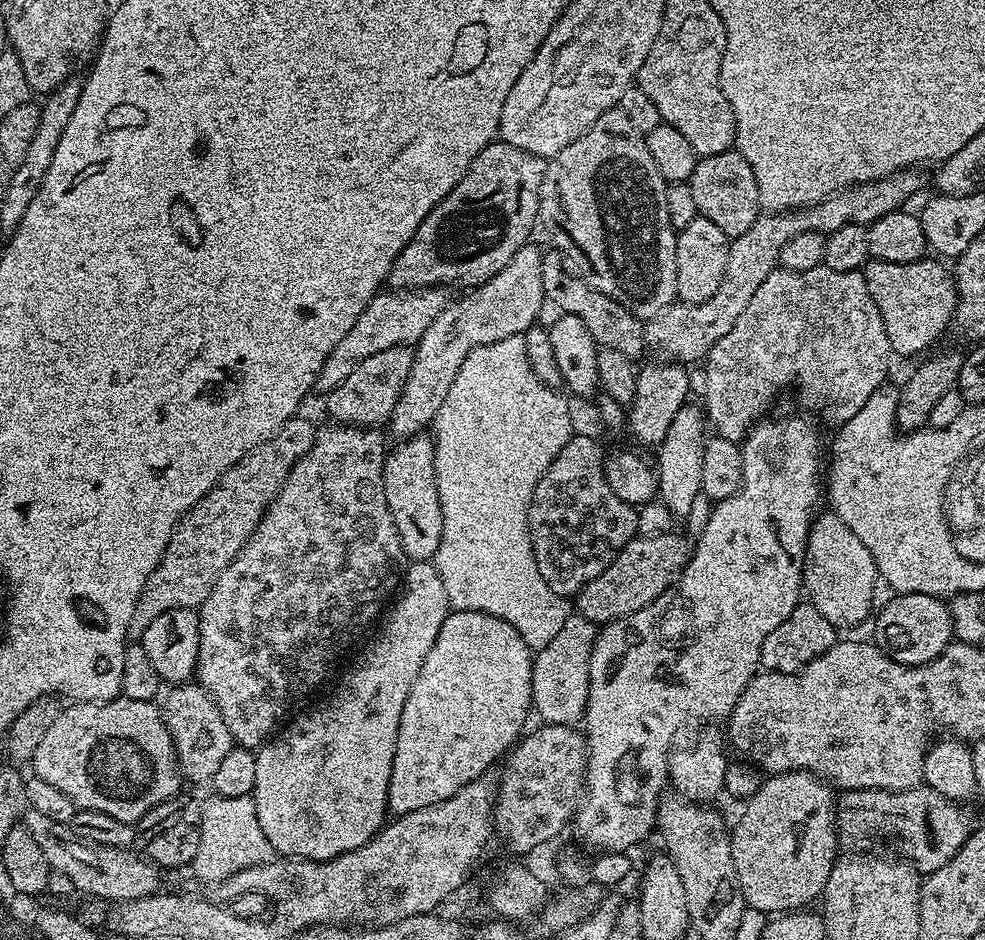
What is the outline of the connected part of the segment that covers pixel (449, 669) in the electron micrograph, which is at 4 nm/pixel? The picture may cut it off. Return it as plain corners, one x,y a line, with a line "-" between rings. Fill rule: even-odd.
474,610
449,611
442,622
442,630
438,630
438,638
434,638
434,646
430,646
430,654
426,654
426,662
422,662
422,670
418,670
418,678
414,678
414,686
410,686
406,706
402,706
388,783
388,812
393,817
450,798
462,790
462,786
481,779
487,773
484,771
517,743
525,731
528,712
530,716
533,711
533,655
533,649
522,642
522,634
518,634
510,622

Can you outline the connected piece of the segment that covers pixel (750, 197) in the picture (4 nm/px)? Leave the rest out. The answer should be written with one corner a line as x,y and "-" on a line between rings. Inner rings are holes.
738,151
715,152
713,156
699,157
690,183
694,190
697,213
714,222
714,226
718,226
718,230
725,232
729,238
746,234
746,230
750,230
750,226
754,226
754,222
762,215
758,182
754,182
754,170
750,170
750,162
746,162
746,158
742,158

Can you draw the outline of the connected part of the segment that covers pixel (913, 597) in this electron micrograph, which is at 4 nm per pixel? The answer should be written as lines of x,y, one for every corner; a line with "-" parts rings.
906,592
891,597
893,600
876,616
874,643
881,652
899,664
928,664
938,658
953,643
952,609
939,596

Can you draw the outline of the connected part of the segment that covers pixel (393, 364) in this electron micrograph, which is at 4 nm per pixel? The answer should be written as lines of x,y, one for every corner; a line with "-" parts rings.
390,346
382,354
373,354
353,370
333,392
327,393
328,412
335,423
345,426
380,426
391,417
394,406
406,386
410,374
413,349
408,346

